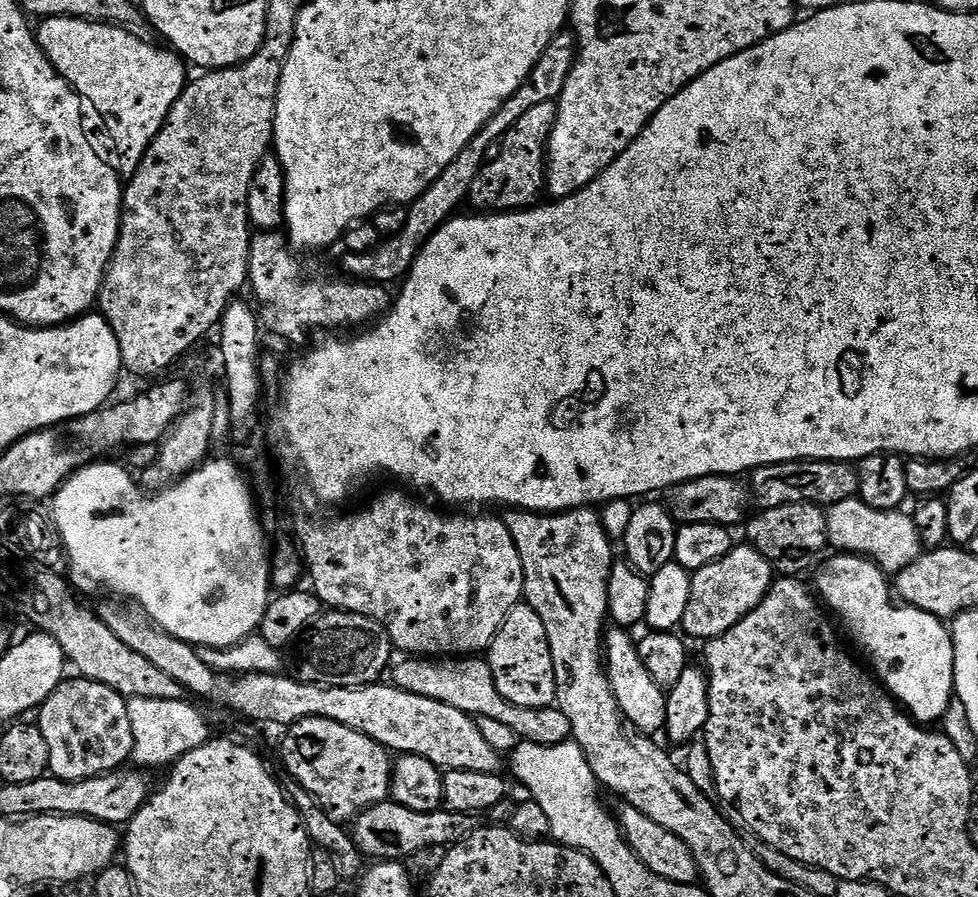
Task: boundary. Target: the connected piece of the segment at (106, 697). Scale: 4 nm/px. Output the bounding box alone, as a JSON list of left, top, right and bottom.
[38,678,135,780]

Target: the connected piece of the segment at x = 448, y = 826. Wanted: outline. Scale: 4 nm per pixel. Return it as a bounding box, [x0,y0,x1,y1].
[350,802,478,862]

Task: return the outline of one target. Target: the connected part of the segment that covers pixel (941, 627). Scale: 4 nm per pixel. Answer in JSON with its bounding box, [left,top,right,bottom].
[814,554,956,726]

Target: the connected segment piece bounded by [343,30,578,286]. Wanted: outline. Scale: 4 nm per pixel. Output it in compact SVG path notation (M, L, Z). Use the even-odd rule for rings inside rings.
M571 31L557 32L556 37L550 42L550 46L546 46L546 50L542 50L534 70L530 70L530 74L522 82L522 86L518 86L518 90L514 90L514 94L482 126L480 133L466 145L462 154L458 154L458 158L454 158L454 162L450 162L450 166L446 166L446 170L442 170L442 174L438 174L438 178L434 178L432 185L423 194L407 205L408 217L402 231L395 236L387 237L375 251L345 251L343 253L343 275L353 280L362 280L381 286L392 286L392 283L395 285L397 282L403 281L404 277L408 275L408 271L411 270L416 256L424 249L425 242L447 220L457 215L459 208L456 207L460 203L463 205L467 201L474 178L478 178L480 169L489 155L488 147L495 140L497 143L503 138L510 130L510 126L514 126L514 122L518 122L518 118L522 118L522 114L526 114L526 110L530 110L530 106L538 106L547 100L559 101L560 91L564 89L568 72L572 69L577 48L575 35Z

